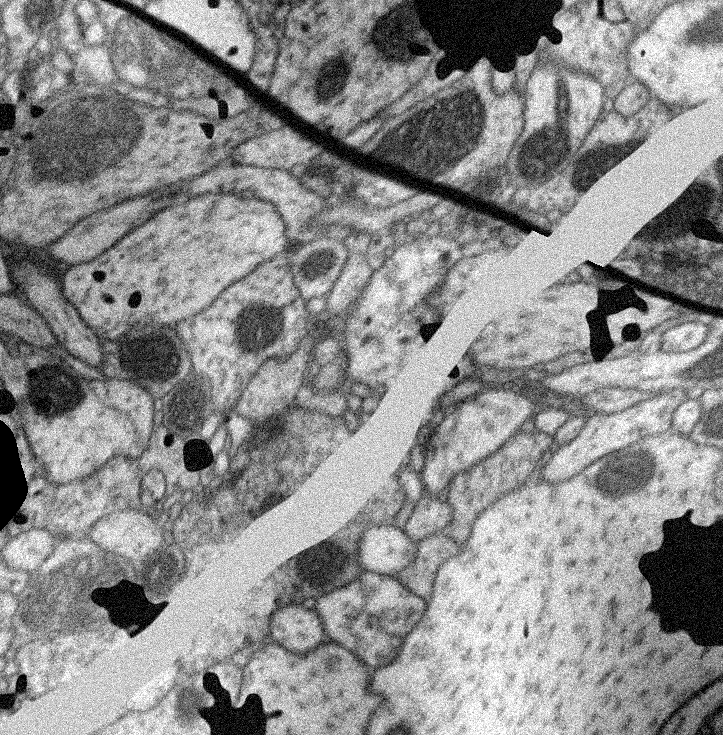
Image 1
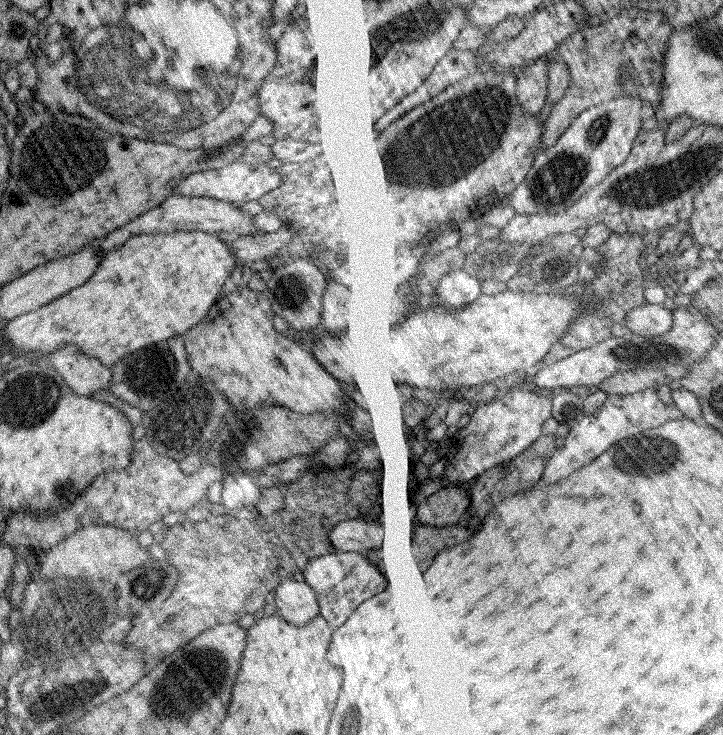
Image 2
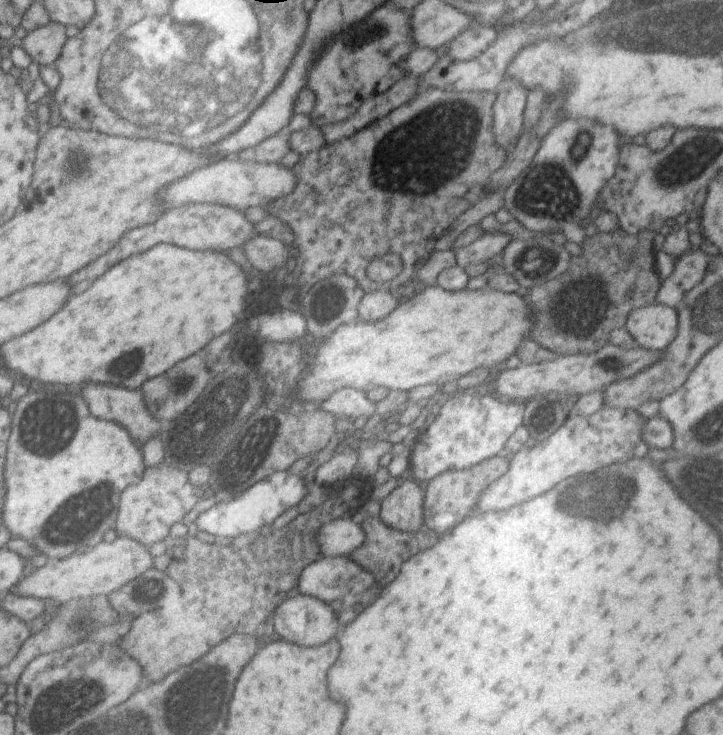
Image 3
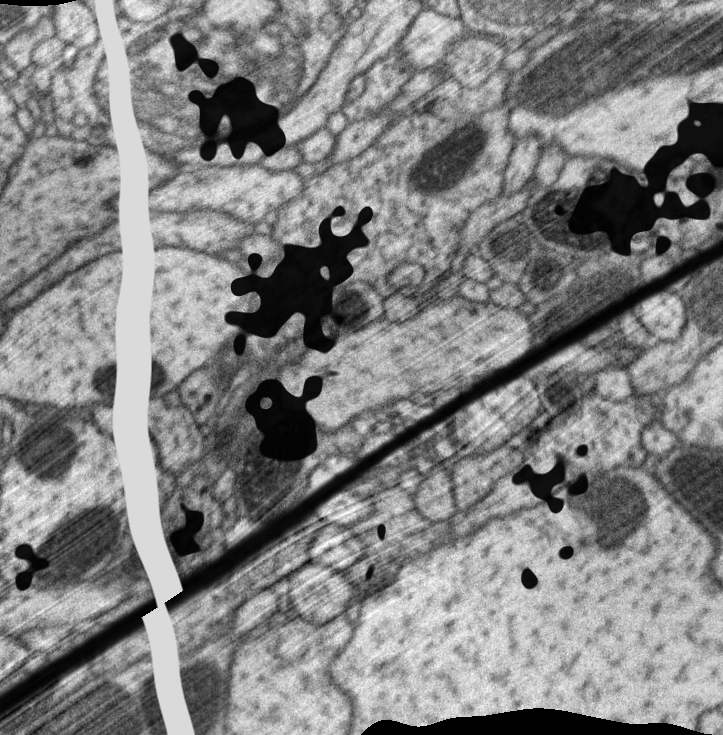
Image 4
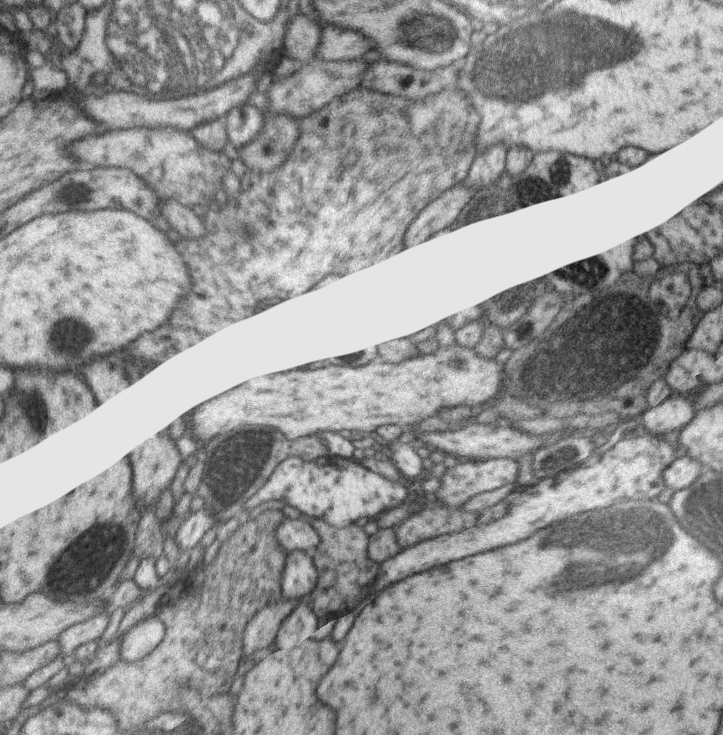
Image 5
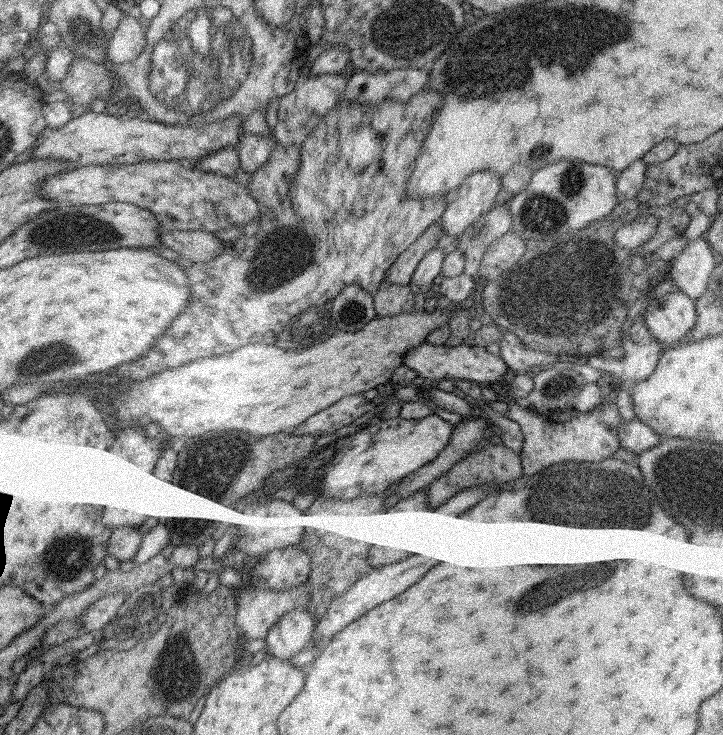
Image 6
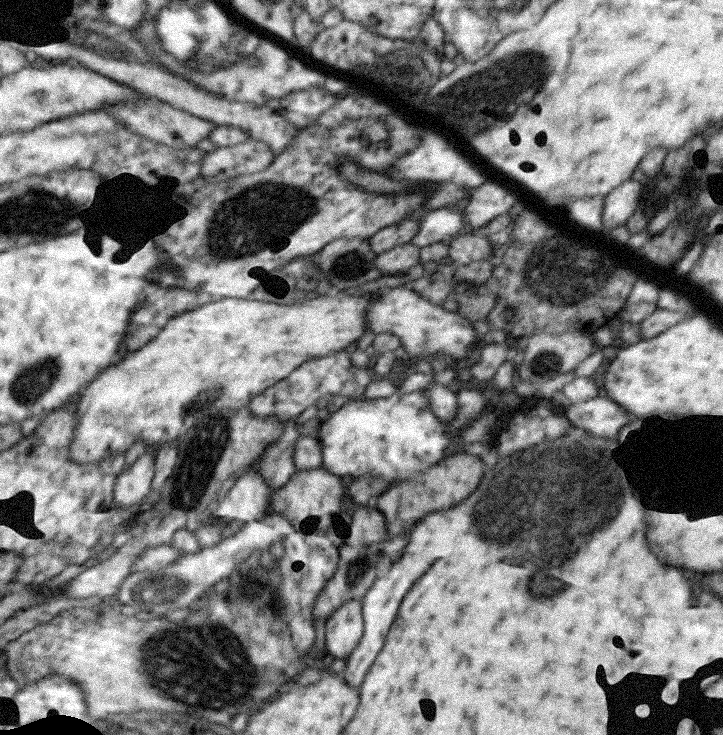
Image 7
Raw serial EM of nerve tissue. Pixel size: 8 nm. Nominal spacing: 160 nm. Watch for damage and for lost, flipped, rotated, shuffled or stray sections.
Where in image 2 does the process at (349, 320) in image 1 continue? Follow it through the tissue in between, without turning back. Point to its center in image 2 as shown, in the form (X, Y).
(460, 288)

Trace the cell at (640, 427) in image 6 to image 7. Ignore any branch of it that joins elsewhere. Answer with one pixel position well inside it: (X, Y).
(604, 417)

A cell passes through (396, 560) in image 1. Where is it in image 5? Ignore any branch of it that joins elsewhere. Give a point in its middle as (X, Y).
(292, 533)

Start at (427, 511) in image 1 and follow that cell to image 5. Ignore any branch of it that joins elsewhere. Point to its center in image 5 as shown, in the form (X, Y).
(383, 544)

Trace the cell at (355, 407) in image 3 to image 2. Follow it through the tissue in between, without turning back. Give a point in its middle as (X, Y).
(238, 349)

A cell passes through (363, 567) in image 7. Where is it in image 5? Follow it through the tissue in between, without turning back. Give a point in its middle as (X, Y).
(263, 629)

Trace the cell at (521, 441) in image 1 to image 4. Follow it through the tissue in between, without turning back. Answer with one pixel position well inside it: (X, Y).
(472, 480)

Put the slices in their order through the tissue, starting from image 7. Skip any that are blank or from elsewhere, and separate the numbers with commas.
7, 6, 5, 4, 3, 2, 1

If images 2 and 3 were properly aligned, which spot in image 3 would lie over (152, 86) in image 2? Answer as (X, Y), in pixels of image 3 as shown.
(177, 81)

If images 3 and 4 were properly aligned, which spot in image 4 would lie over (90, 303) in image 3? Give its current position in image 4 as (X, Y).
(75, 303)

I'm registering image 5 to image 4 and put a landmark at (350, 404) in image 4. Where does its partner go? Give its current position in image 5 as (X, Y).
(322, 421)

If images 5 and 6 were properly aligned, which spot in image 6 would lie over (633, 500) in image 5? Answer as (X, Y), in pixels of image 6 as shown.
(611, 462)

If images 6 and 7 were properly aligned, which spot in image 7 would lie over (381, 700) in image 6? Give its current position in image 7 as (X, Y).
(428, 685)

